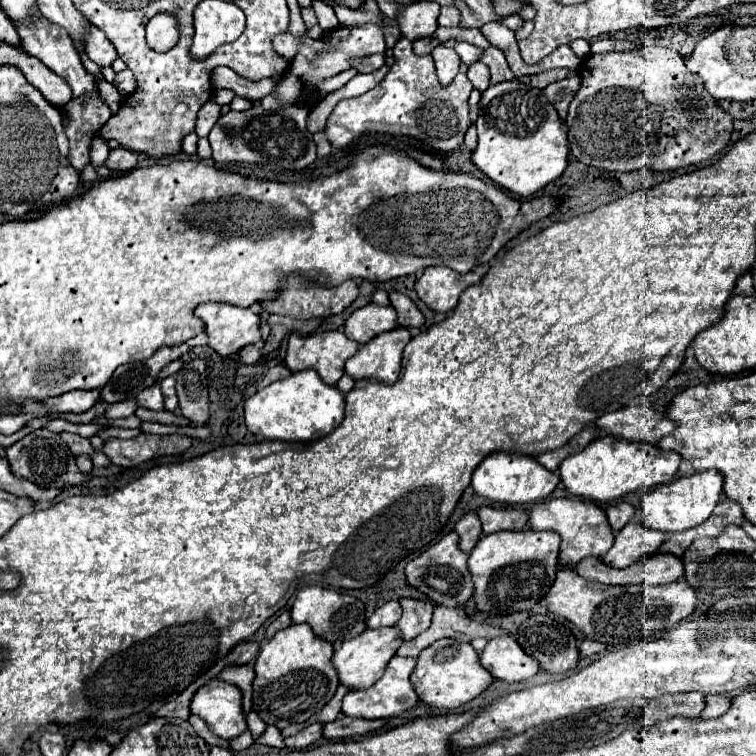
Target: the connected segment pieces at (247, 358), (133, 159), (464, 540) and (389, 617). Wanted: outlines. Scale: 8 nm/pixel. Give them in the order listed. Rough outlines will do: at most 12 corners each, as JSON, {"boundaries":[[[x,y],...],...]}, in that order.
{"boundaries":[[[264,341],[249,344],[240,350],[240,361],[246,365],[262,358]],[[124,149],[110,151],[104,165],[110,171],[132,171],[138,155]],[[468,511],[454,527],[460,549],[470,553],[482,535],[476,511]],[[398,601],[378,607],[366,621],[370,629],[396,625],[402,615]]]}

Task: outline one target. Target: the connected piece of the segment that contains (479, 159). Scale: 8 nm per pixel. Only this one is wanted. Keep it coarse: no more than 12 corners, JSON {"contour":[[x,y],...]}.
{"contour":[[516,79],[482,93],[472,161],[530,197],[568,165],[554,105]]}

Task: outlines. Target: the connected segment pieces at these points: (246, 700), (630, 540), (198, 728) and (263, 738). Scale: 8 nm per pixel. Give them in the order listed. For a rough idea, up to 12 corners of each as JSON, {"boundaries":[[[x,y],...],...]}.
{"boundaries":[[[232,665],[218,677],[242,689],[246,717],[252,707],[254,667]],[[638,521],[616,533],[602,559],[622,569],[656,553],[664,533],[650,533]],[[190,715],[188,723],[208,743],[230,749],[228,743],[216,737],[208,725],[198,717]],[[274,725],[260,735],[262,745],[276,749],[286,747],[282,733]]]}

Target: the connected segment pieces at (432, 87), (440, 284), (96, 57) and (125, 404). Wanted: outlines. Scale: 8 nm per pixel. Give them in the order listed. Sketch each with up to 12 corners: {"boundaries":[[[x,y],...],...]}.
{"boundaries":[[[394,45],[384,81],[342,99],[324,133],[426,137],[434,153],[470,127],[466,73],[440,85],[432,55]],[[428,267],[416,293],[432,311],[448,313],[478,281],[448,267]],[[90,27],[86,55],[108,67],[116,57],[114,45],[98,27]],[[136,399],[108,405],[108,419],[128,417],[136,411]]]}

